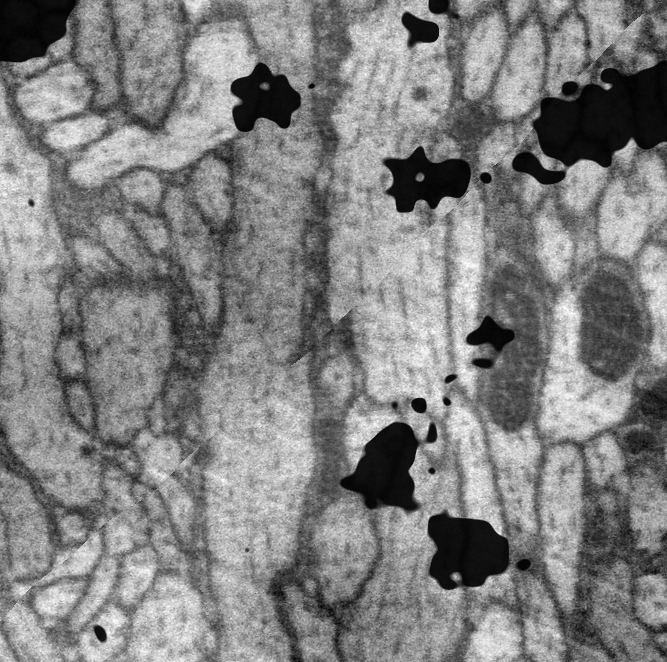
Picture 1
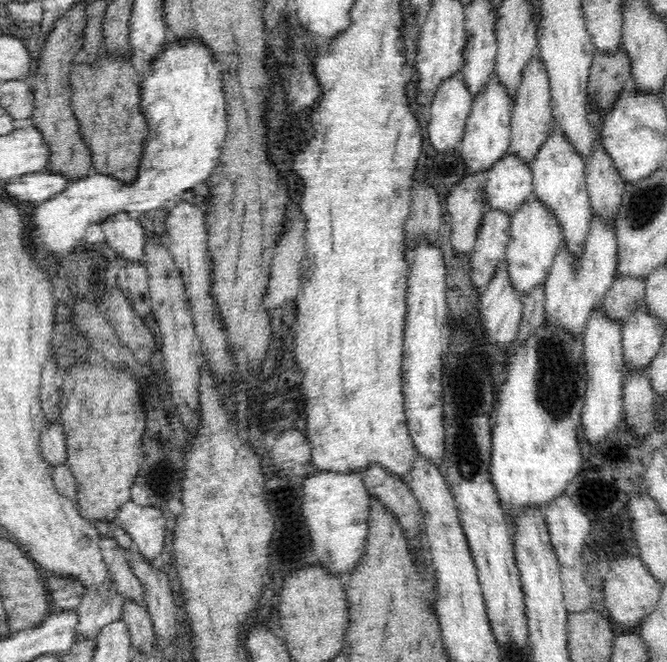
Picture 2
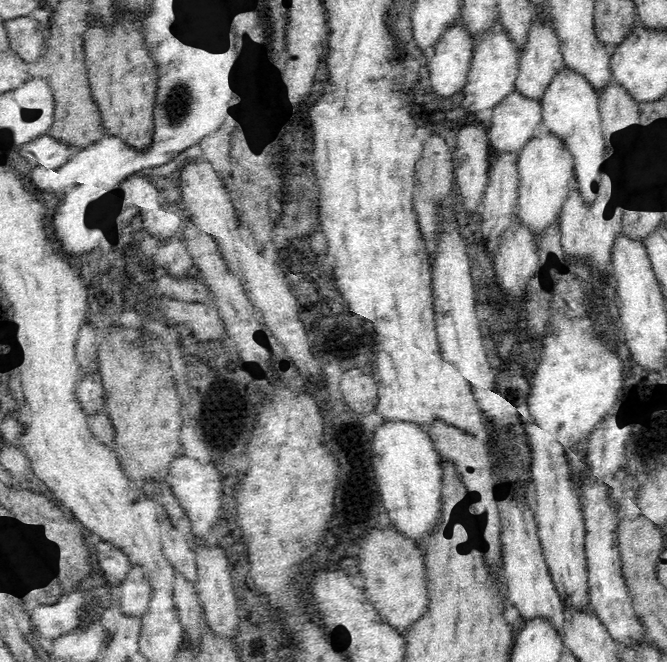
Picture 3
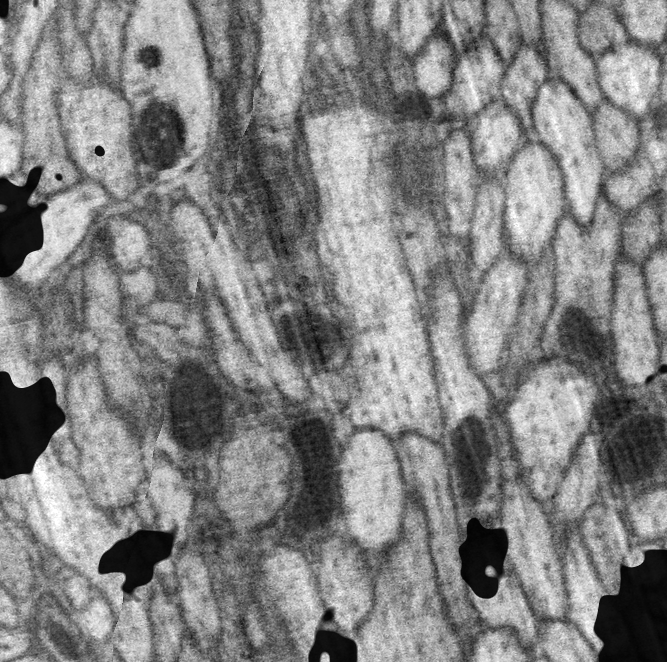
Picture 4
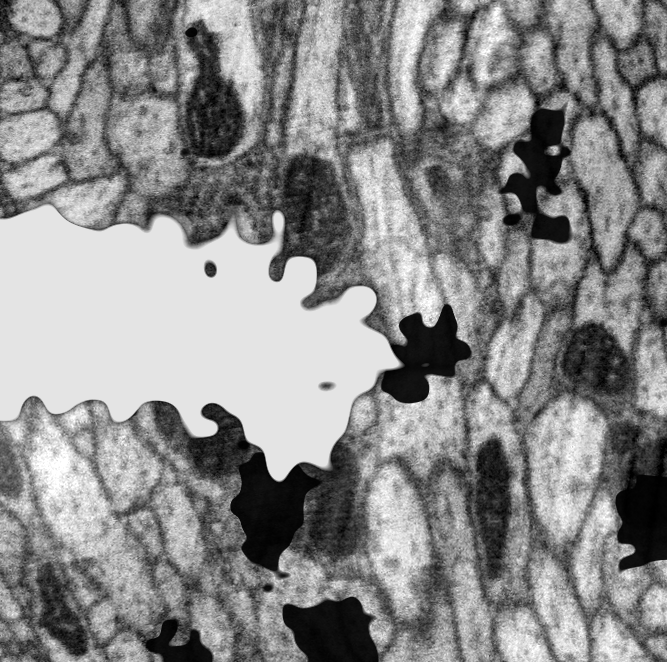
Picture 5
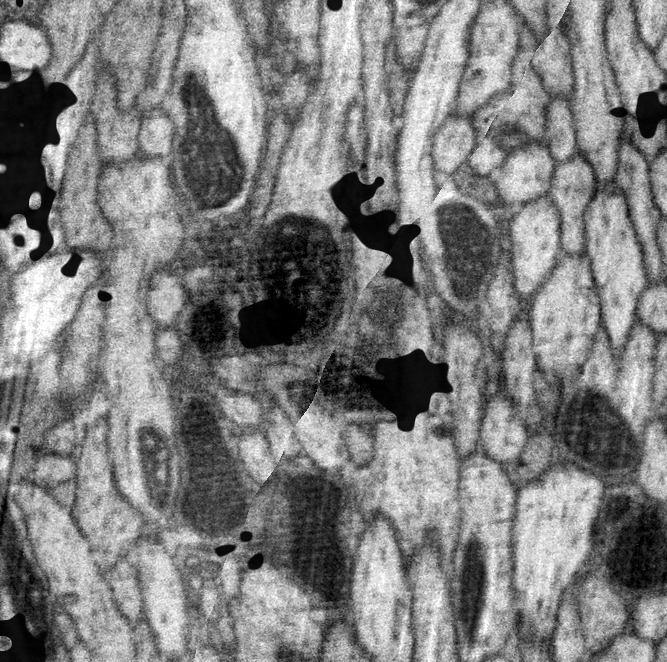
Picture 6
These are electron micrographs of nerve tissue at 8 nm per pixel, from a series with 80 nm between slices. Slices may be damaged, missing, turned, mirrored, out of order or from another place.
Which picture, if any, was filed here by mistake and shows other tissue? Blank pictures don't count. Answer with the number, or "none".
none

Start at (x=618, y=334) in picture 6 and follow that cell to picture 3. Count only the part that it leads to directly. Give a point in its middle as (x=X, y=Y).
(x=571, y=108)

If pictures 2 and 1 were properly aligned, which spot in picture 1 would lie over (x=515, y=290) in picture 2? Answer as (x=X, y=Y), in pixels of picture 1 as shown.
(x=559, y=244)

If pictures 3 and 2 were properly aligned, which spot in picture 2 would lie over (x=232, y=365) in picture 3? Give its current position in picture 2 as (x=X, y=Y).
(x=174, y=435)

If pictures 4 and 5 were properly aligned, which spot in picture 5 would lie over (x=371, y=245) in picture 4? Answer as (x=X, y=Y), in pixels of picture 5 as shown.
(x=407, y=259)

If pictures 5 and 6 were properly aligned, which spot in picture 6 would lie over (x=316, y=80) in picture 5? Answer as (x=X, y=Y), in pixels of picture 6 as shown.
(x=321, y=139)

